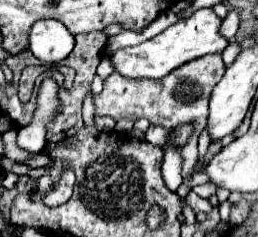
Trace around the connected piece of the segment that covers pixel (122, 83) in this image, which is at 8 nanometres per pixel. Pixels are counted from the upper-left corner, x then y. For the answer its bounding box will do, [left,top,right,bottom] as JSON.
[94,55,226,179]

